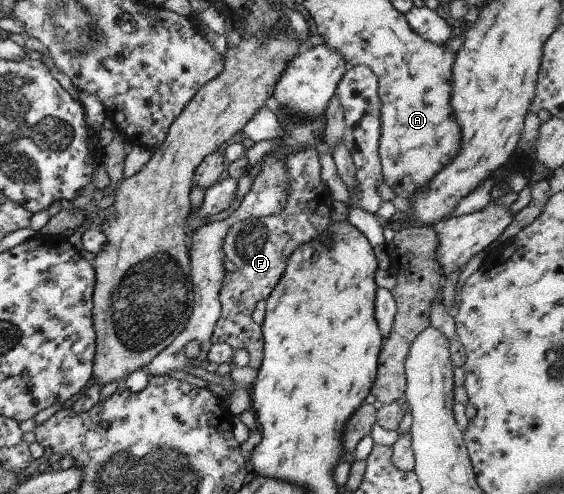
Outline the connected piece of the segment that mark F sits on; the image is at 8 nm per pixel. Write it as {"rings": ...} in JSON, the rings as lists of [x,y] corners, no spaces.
{"rings":[[[305,148],[288,153],[282,164],[286,171],[286,202],[282,212],[235,222],[222,243],[222,252],[235,265],[235,270],[224,272],[218,293],[220,318],[215,322],[211,342],[226,343],[234,352],[244,349],[248,355],[247,366],[253,371],[260,368],[264,355],[261,328],[250,318],[255,304],[267,299],[282,278],[292,253],[304,243],[312,243],[331,226],[332,198],[321,181],[316,150]]]}

